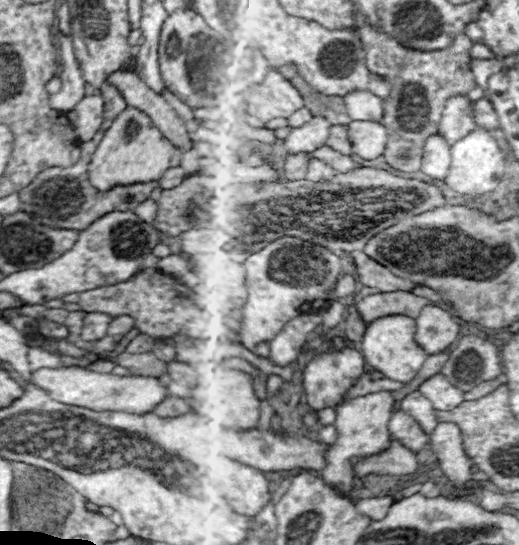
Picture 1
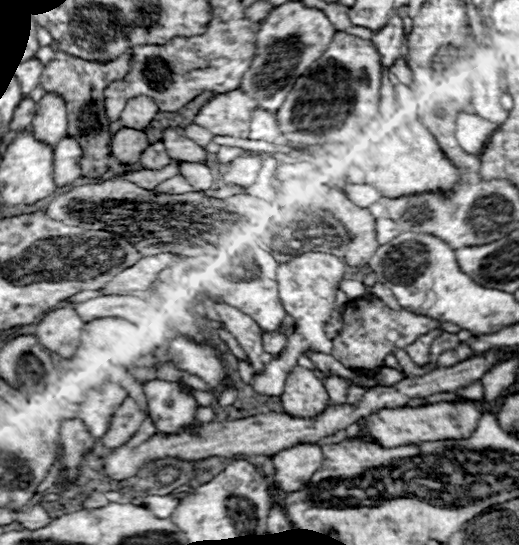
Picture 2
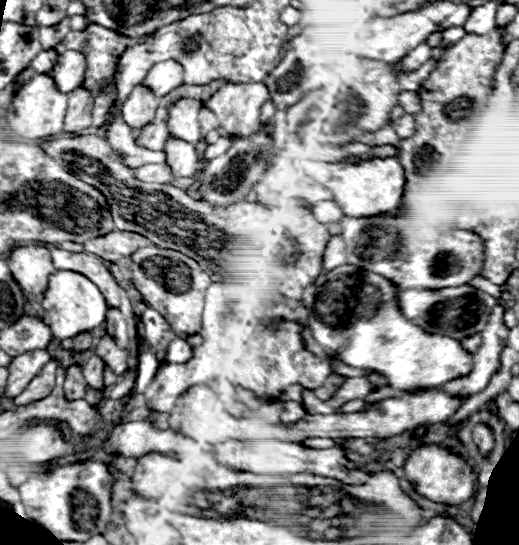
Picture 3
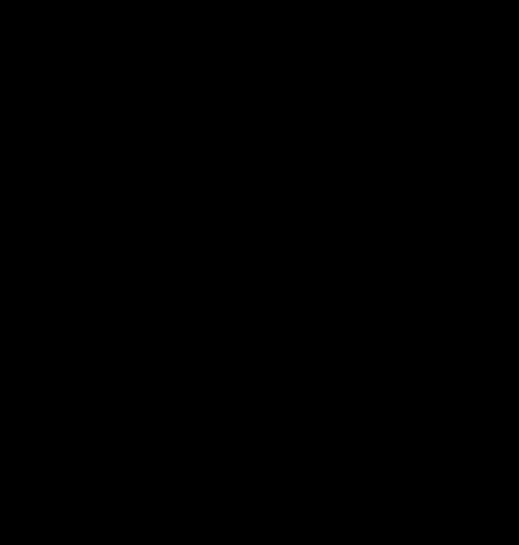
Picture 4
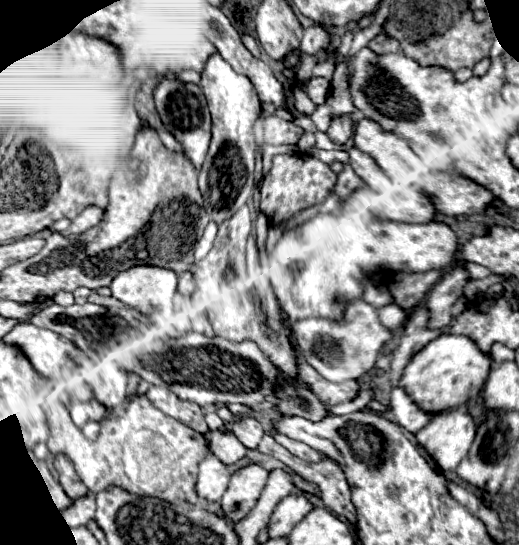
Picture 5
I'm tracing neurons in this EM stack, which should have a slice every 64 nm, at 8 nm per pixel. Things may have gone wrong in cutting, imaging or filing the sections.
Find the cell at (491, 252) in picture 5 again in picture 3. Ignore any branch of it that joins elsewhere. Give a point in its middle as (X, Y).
(40, 443)

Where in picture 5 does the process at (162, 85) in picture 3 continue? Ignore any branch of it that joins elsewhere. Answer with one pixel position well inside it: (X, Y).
(213, 481)

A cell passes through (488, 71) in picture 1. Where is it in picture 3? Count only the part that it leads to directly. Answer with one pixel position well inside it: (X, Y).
(51, 36)

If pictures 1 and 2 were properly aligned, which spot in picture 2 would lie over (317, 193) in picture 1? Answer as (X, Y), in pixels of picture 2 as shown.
(184, 203)

